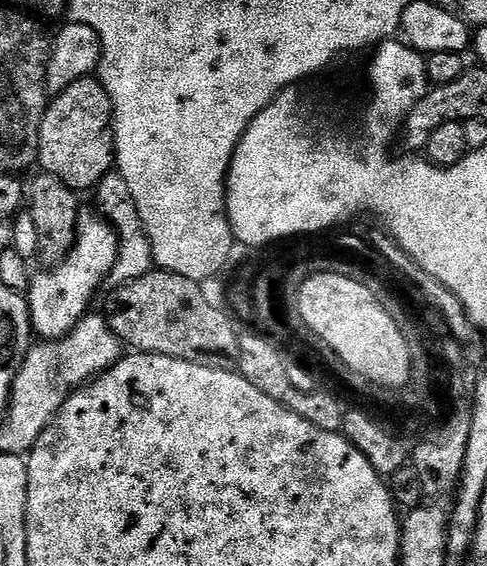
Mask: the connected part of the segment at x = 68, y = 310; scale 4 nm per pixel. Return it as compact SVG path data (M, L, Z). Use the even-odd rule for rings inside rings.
M81 211L76 227L76 241L67 256L49 272L31 277L26 293L32 331L44 340L61 340L89 311L88 303L96 296L100 283L107 281L119 256L119 238L115 228L99 211Z

